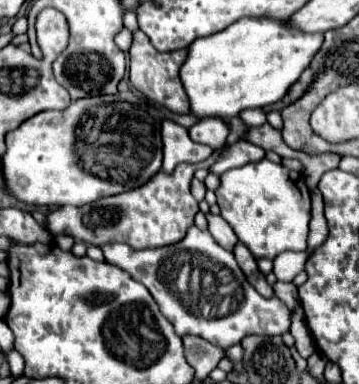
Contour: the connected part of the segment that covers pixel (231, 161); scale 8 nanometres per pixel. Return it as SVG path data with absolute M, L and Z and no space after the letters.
M236 142L232 146L222 146L220 148L220 156L218 156L218 162L214 162L210 166L210 172L214 174L222 174L230 168L238 168L238 166L244 166L248 162L258 162L264 158L264 150L250 144L250 142Z

